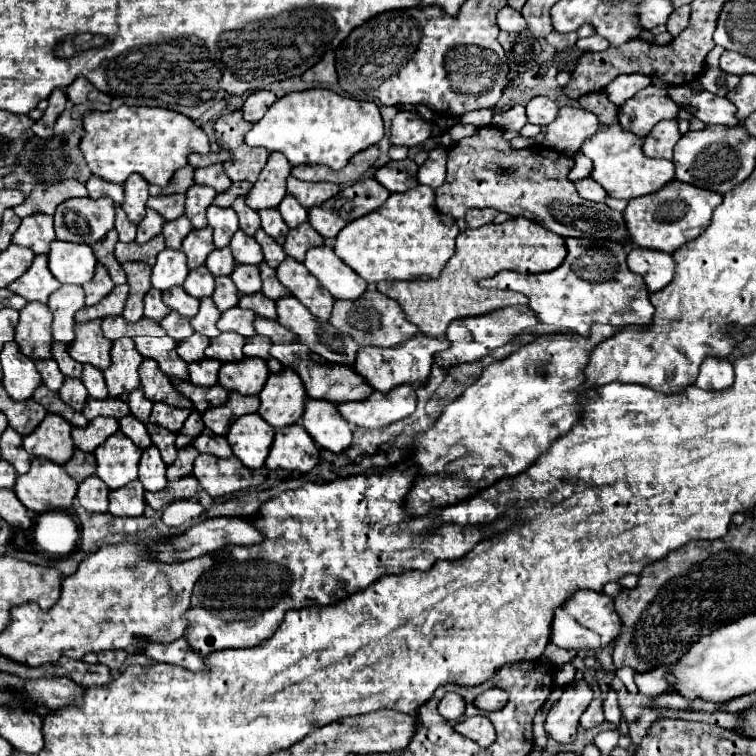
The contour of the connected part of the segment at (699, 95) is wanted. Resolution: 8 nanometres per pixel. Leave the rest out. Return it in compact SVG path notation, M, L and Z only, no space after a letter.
M671 85L667 93L681 109L685 109L707 125L731 127L739 123L735 117L735 105L727 97L719 97L709 91L693 91L687 85Z

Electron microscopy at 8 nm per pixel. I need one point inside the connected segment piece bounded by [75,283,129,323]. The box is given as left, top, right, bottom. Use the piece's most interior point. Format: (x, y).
(113, 304)

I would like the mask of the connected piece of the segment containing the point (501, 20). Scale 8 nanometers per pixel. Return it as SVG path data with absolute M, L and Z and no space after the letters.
M503 7L499 13L497 13L497 25L501 31L507 31L507 33L521 33L525 29L525 19L519 11L511 9L511 7Z

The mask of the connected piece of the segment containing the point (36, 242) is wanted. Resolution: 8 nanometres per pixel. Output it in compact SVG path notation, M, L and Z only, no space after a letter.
M33 213L31 217L21 219L21 225L17 233L13 234L11 242L31 249L33 253L49 253L49 243L53 239L55 239L53 217Z

